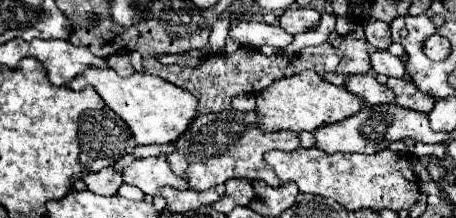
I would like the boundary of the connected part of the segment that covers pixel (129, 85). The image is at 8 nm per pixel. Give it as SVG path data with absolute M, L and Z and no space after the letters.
M112 68L106 70L86 70L68 82L68 88L82 90L84 84L96 88L100 98L114 110L120 118L126 120L138 144L168 144L176 142L198 116L198 102L196 96L188 90L170 84L152 74L132 74L128 78L120 78Z

